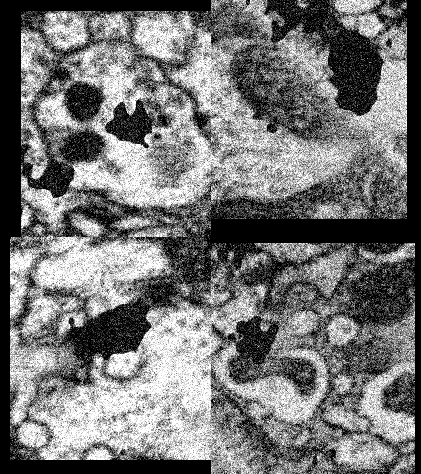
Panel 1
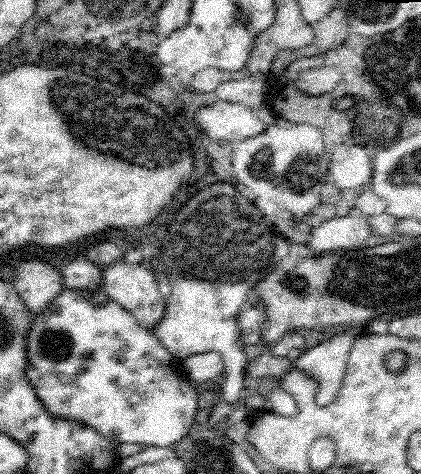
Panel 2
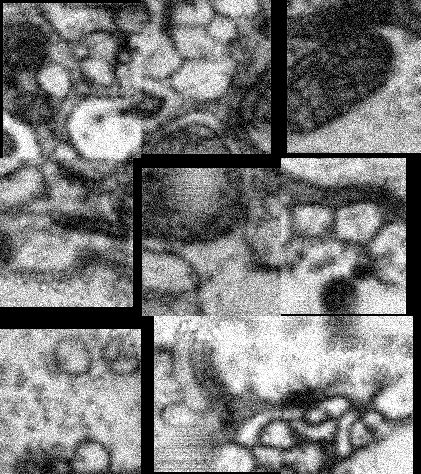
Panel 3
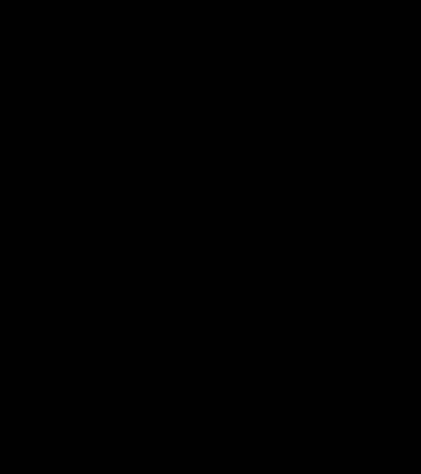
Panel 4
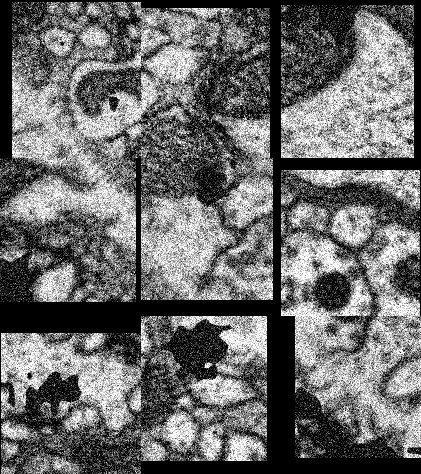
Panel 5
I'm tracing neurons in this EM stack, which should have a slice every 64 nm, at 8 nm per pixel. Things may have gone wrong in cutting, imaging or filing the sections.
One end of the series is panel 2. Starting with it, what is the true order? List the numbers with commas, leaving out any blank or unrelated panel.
2, 5, 1, 3

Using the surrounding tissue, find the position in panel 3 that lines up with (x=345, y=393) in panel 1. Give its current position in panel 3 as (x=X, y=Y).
(x=52, y=141)

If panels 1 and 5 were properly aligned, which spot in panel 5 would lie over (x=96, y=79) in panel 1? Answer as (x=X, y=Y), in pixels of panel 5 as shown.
(x=322, y=269)

